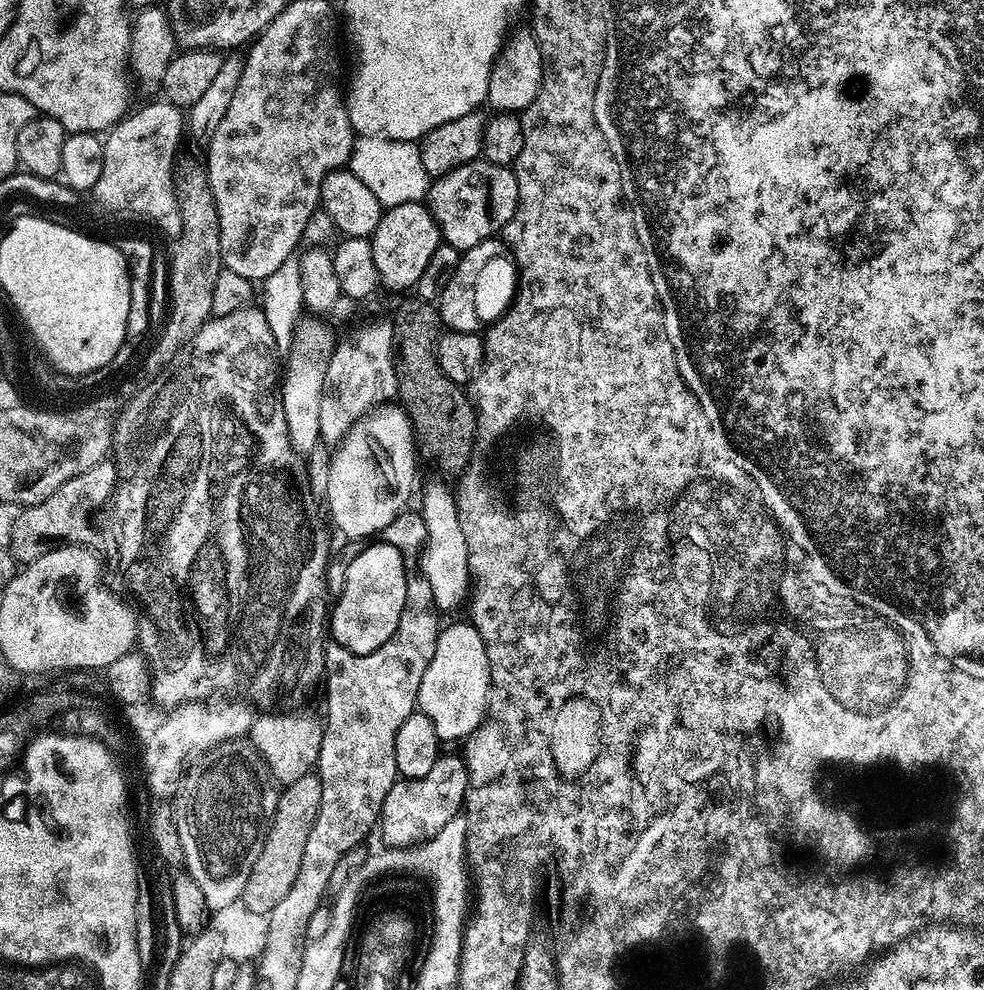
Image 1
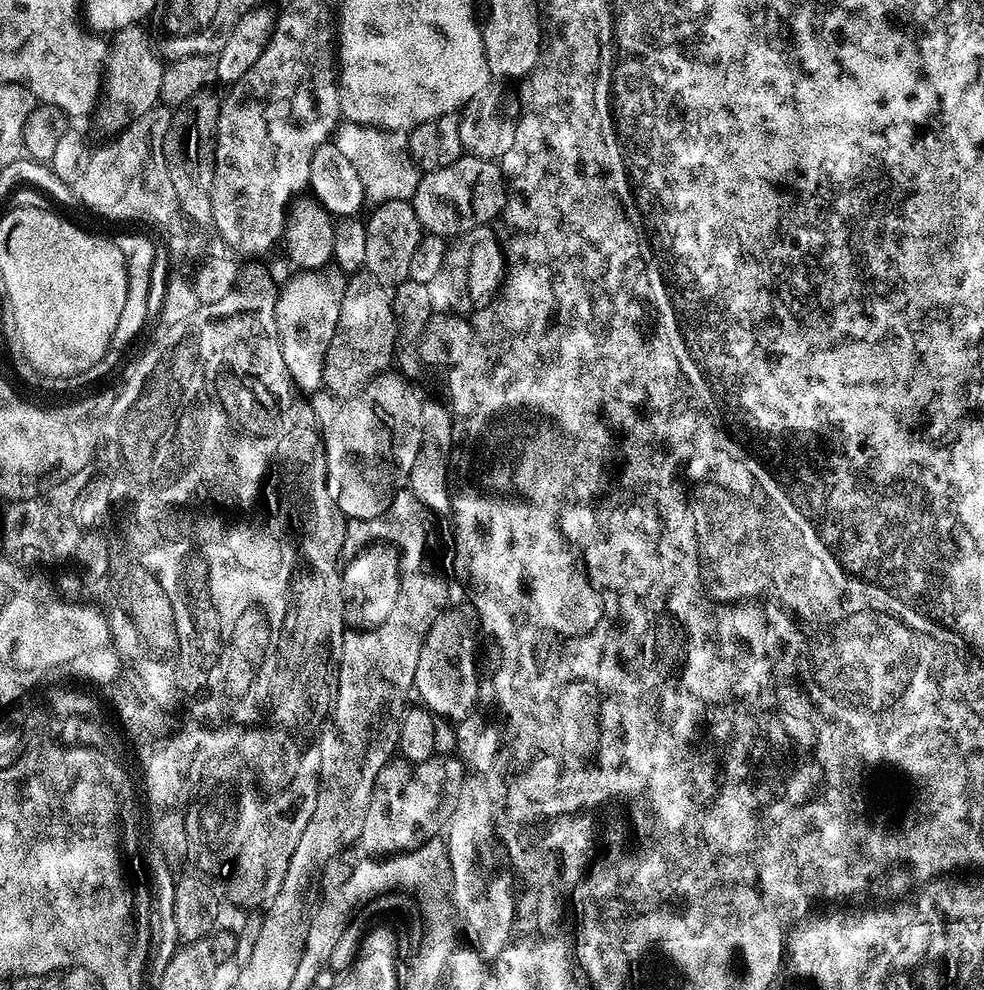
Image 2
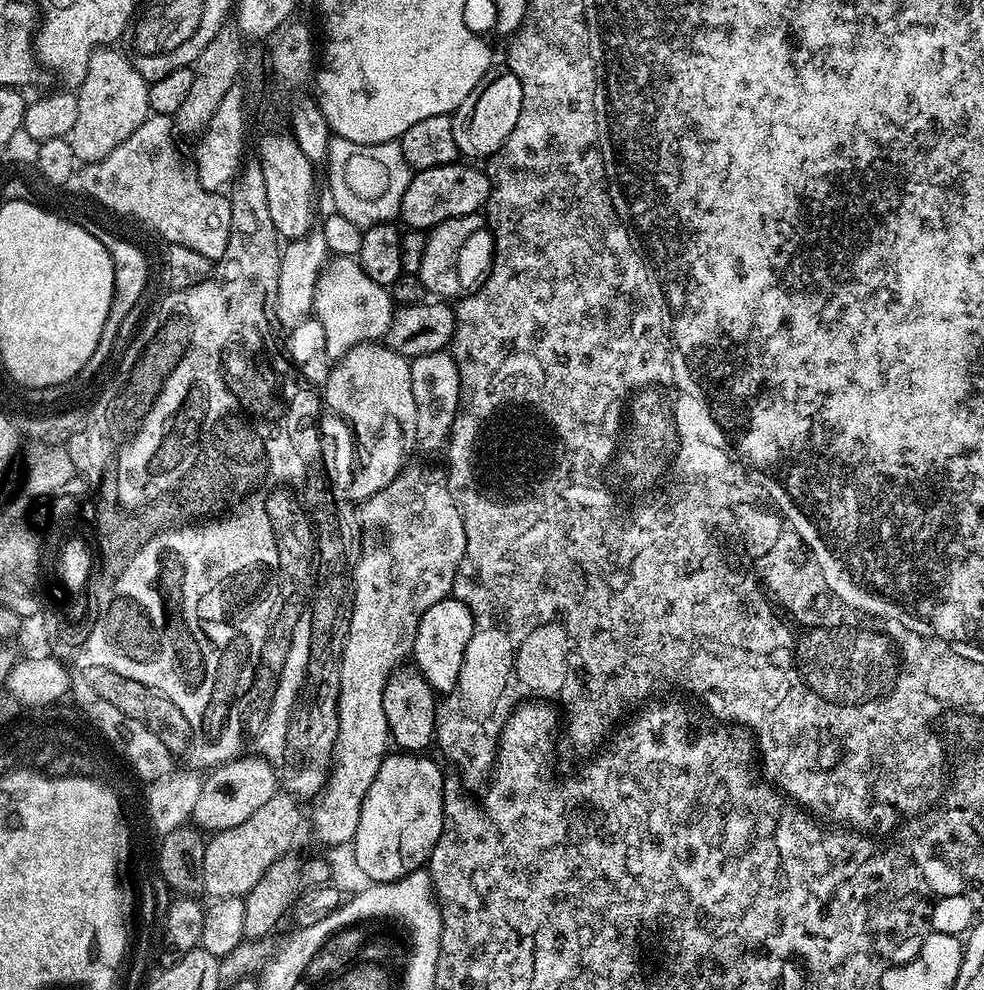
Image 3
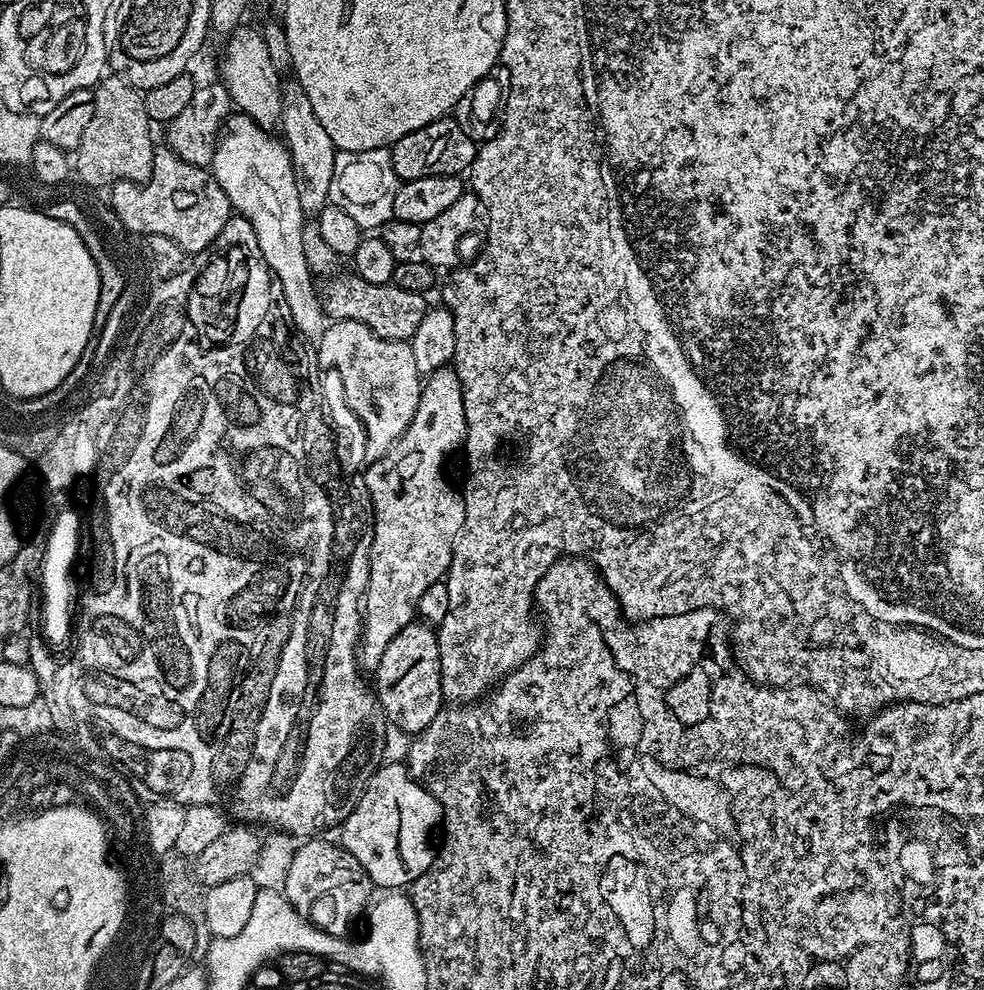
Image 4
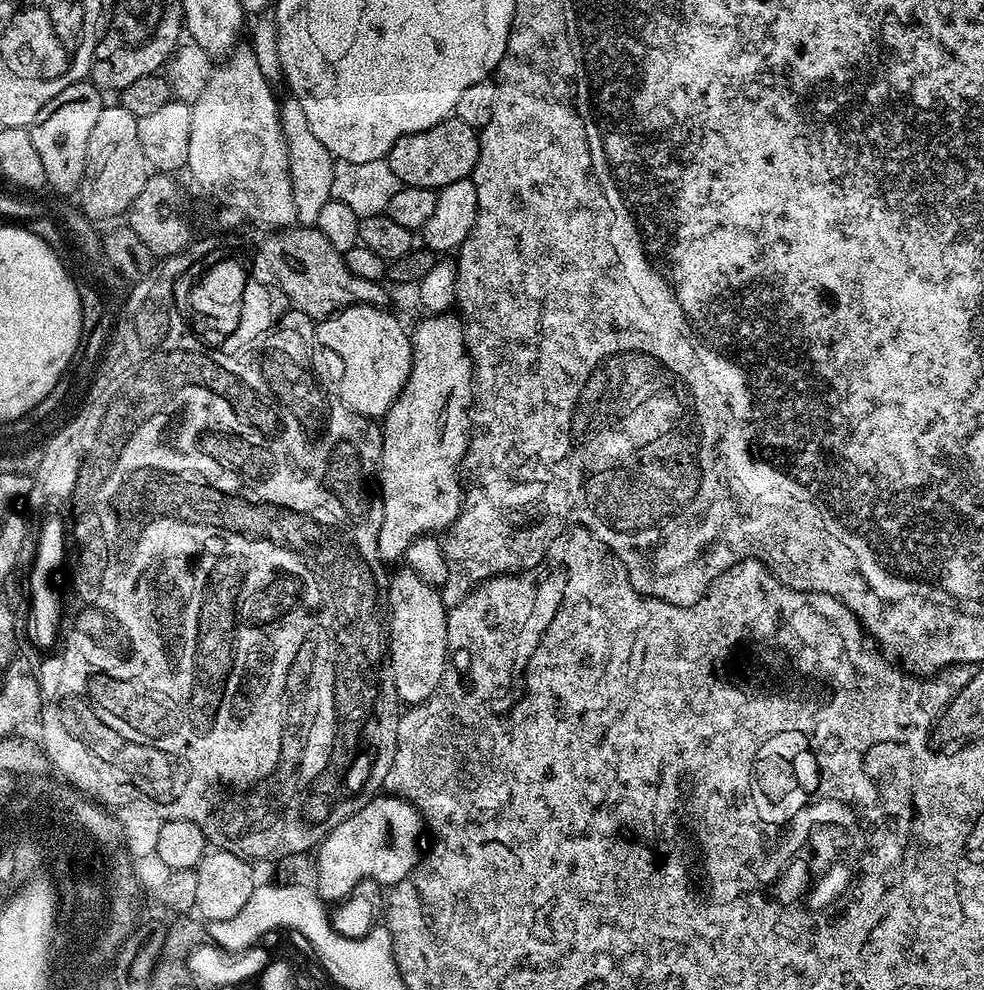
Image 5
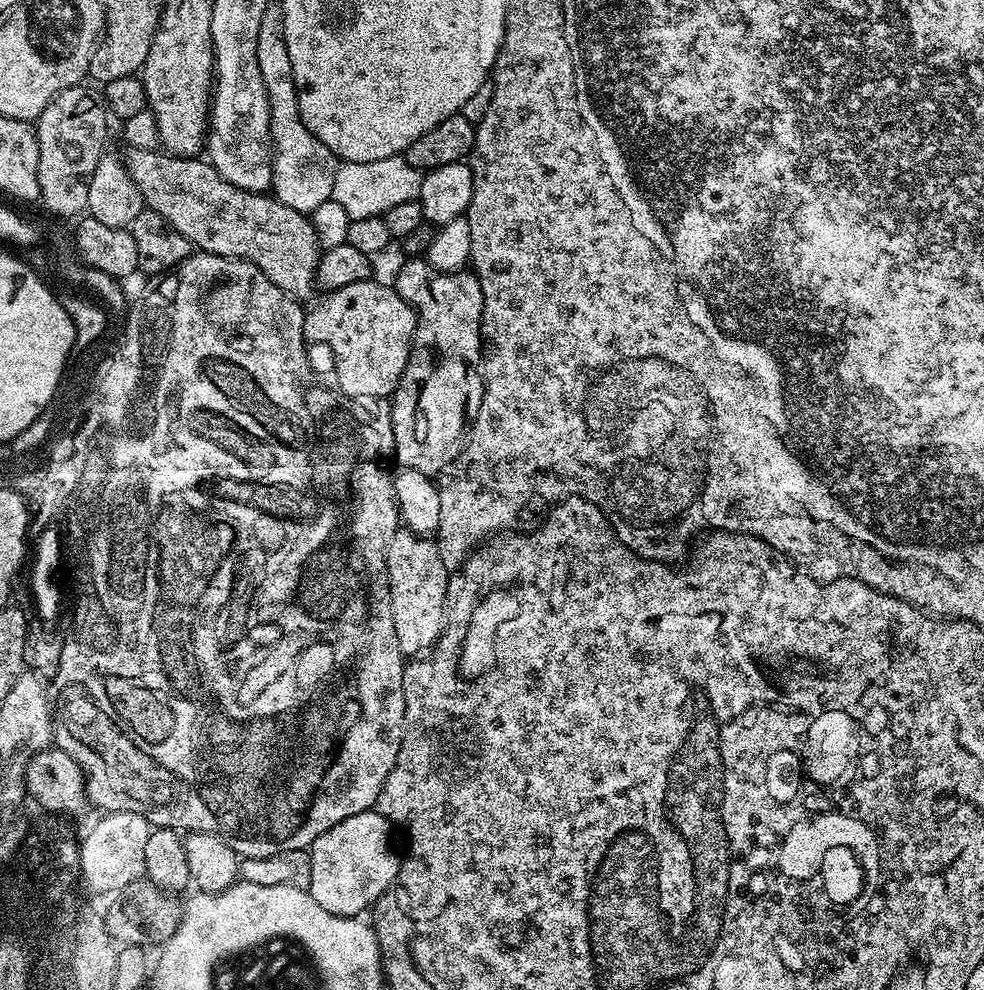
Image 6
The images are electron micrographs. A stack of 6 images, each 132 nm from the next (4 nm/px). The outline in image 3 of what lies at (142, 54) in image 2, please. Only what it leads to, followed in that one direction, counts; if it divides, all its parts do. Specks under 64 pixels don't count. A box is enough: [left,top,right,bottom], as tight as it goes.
[67,46,148,164]

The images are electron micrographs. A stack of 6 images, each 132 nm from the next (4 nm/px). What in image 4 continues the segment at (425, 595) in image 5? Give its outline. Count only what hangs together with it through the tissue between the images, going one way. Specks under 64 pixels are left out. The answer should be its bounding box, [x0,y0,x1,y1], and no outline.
[374,623,446,734]

